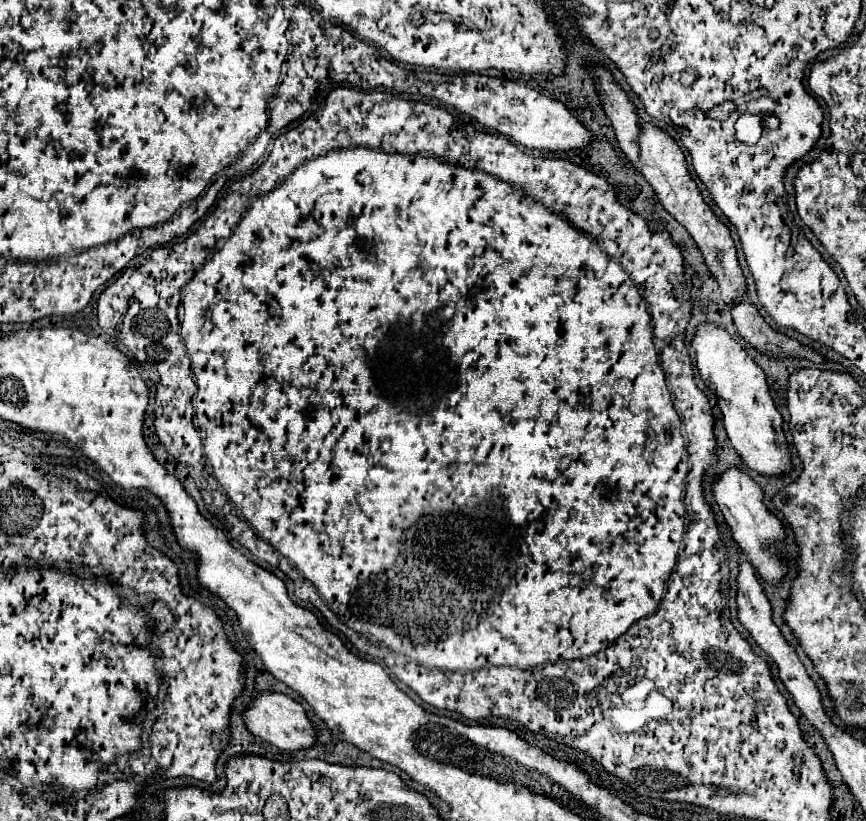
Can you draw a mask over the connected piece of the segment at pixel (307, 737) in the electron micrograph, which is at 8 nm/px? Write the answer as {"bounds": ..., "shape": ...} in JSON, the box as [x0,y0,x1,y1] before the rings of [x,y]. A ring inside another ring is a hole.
{"bounds":[242,692,314,750],"shape":[[[260,692],[258,696],[254,696],[250,700],[250,706],[242,712],[242,722],[254,736],[284,750],[300,750],[314,744],[314,728],[304,708],[290,696],[284,696],[280,692]]]}

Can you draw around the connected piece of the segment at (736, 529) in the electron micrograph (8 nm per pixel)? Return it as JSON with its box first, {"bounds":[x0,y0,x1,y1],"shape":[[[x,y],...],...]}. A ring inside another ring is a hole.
{"bounds":[712,466,786,584],"shape":[[[730,466],[712,480],[712,492],[714,492],[714,500],[720,506],[728,526],[732,528],[734,540],[744,550],[744,554],[748,556],[752,566],[758,570],[760,578],[766,582],[778,584],[782,580],[782,576],[786,574],[786,566],[778,558],[772,558],[774,552],[770,552],[768,546],[776,540],[784,540],[784,528],[782,528],[780,520],[774,514],[770,514],[770,510],[764,506],[762,488],[754,482],[754,478],[746,470]]]}

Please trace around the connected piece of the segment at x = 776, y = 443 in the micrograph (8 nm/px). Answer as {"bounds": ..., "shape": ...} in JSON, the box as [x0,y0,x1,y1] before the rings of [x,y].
{"bounds":[690,324,790,476],"shape":[[[698,324],[690,340],[696,352],[696,366],[704,384],[718,396],[718,406],[724,416],[726,434],[742,456],[744,464],[764,476],[778,476],[790,470],[786,436],[782,432],[782,416],[774,406],[766,374],[748,352],[732,340],[730,332],[716,324]]]}

